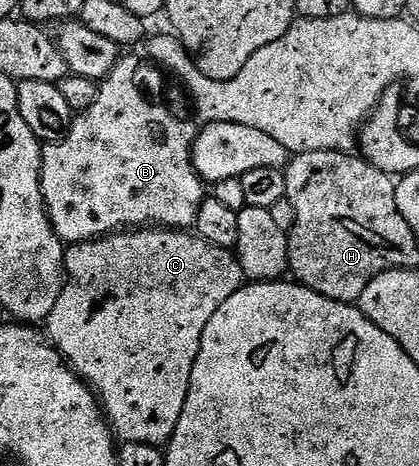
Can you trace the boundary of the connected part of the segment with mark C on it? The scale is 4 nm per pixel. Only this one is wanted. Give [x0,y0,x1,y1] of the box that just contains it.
[47,225,246,448]

